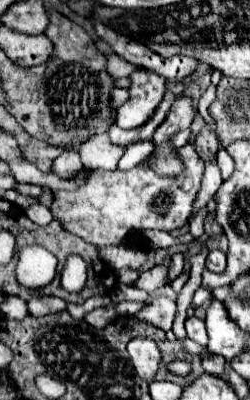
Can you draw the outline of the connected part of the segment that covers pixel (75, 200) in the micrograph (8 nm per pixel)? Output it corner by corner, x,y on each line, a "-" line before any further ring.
187,143
179,149
179,155
185,163
185,173
179,177
159,177
145,163
139,163
129,171
91,171
89,181
77,191
57,191
53,197
53,217
61,221
61,225
83,237
97,247
117,245
125,239
131,229
161,229
173,231
187,223
191,215
191,203
201,187
203,161
199,159
195,147

